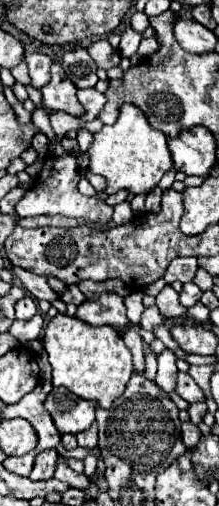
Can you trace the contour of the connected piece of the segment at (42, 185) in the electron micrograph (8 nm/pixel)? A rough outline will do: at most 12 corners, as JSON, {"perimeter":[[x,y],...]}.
{"perimeter":[[71,154],[45,160],[41,181],[16,204],[25,216],[109,226],[113,208],[77,190]]}

